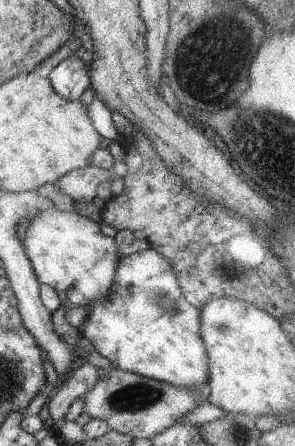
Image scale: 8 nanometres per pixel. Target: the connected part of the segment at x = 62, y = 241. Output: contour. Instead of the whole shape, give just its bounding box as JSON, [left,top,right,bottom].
[20,207,121,302]

